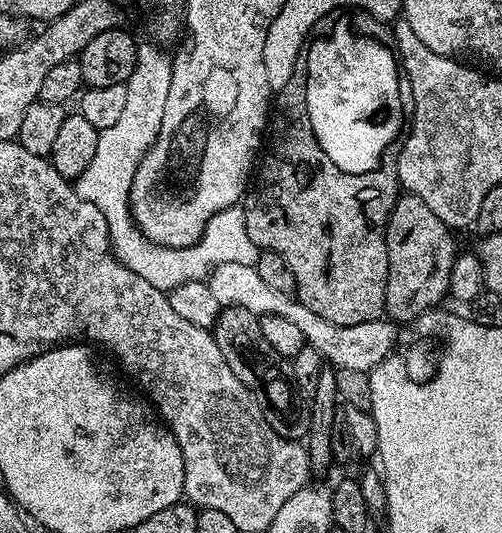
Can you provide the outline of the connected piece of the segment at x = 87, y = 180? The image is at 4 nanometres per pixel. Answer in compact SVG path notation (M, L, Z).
M137 44L136 66L134 75L124 86L126 87L126 108L122 111L122 119L114 122L114 127L106 127L100 130L98 139L98 151L94 151L94 159L82 171L82 175L75 178L74 188L76 194L98 207L102 215L108 220L108 229L116 229L116 233L128 233L128 221L132 218L132 211L128 207L128 196L130 195L130 183L134 179L134 171L138 171L141 159L146 151L154 143L154 139L160 130L162 115L166 111L166 95L170 95L170 75L172 74L172 57L164 54L159 44L152 45Z

